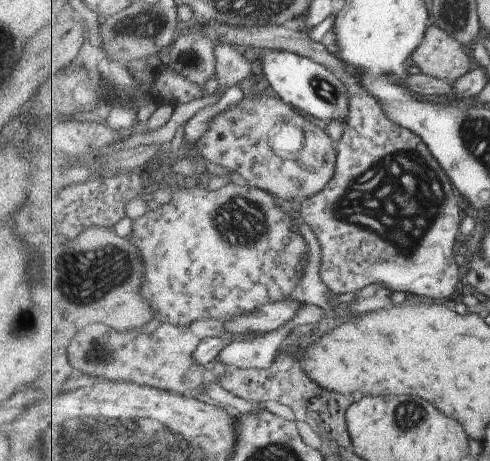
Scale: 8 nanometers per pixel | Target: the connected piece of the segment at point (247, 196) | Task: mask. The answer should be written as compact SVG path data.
M205 181L199 184L199 188L177 189L171 194L171 200L164 205L159 205L155 210L146 212L141 217L133 220L131 242L141 250L143 262L147 264L145 270L145 298L149 300L153 314L159 322L163 324L175 324L175 326L191 326L199 318L225 318L225 316L237 316L245 310L257 310L259 306L265 304L275 304L275 302L289 301L289 293L299 284L305 274L308 262L308 247L305 238L295 229L296 219L294 214L286 206L276 206L271 193L249 186L237 186L237 184L227 183L225 186L209 190Z

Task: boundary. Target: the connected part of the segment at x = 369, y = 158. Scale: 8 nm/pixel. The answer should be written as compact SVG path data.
M361 92L349 100L346 128L337 142L336 175L315 196L304 199L299 218L316 235L321 248L320 278L334 294L361 292L369 285L383 284L389 290L423 298L452 298L461 272L455 260L455 242L461 228L459 190L451 184L427 143L413 130L389 120L375 96Z

